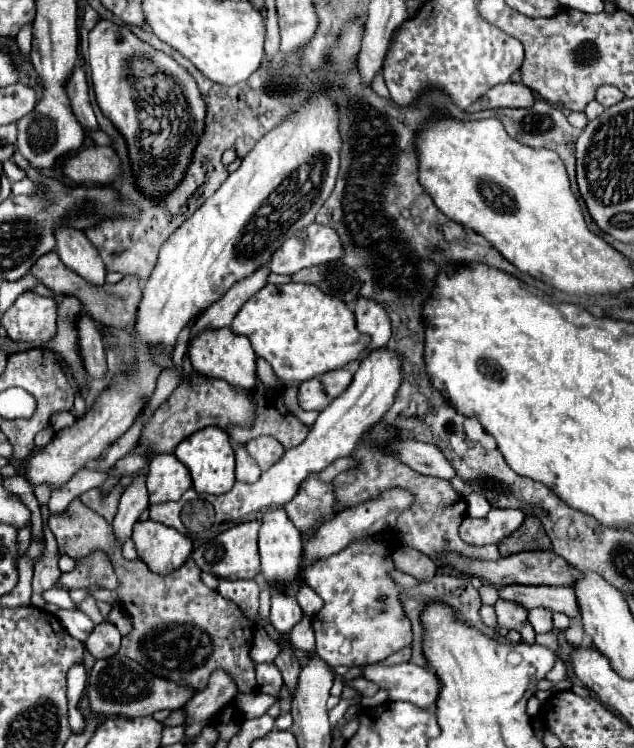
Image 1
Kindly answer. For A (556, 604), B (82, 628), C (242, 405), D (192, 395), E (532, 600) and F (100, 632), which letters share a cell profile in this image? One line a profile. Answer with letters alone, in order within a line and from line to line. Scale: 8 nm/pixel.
A E
B
C D
F

